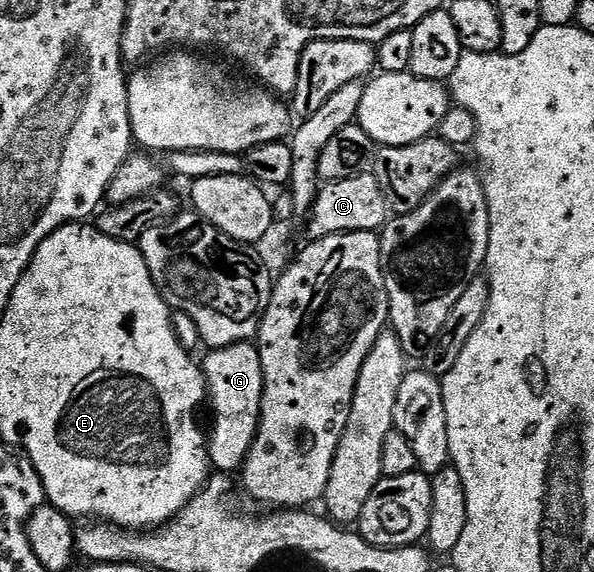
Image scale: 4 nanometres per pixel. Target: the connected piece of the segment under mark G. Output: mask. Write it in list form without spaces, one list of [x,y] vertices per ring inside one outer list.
[[[252,341],[219,346],[210,349],[208,353],[205,362],[203,358],[203,369],[207,387],[207,402],[208,405],[213,405],[213,435],[208,435],[207,438],[209,464],[214,471],[220,472],[222,475],[230,476],[229,474],[233,473],[236,475],[244,467],[261,423],[261,405],[265,395],[263,364],[257,347]]]

